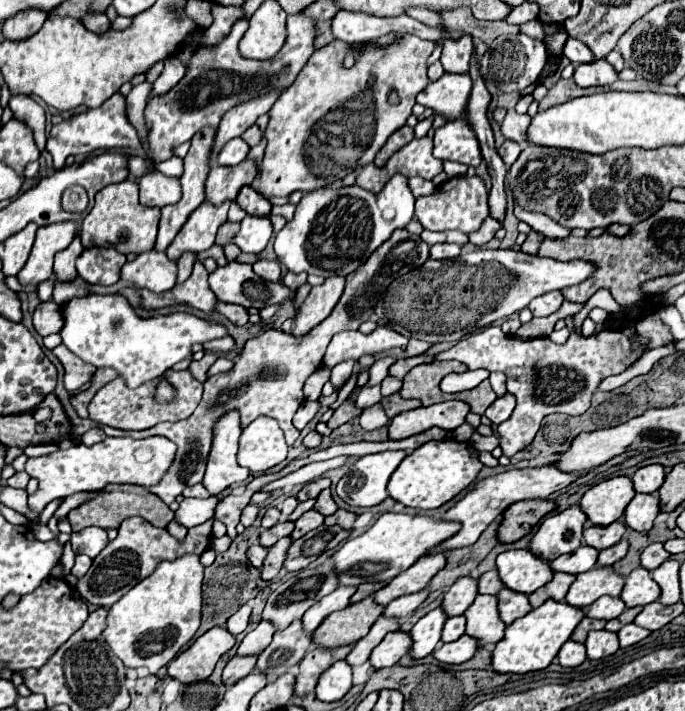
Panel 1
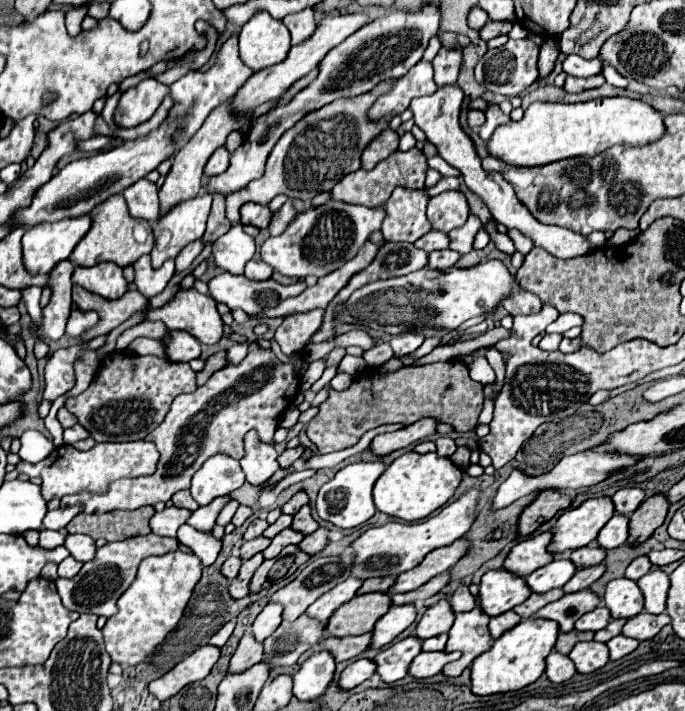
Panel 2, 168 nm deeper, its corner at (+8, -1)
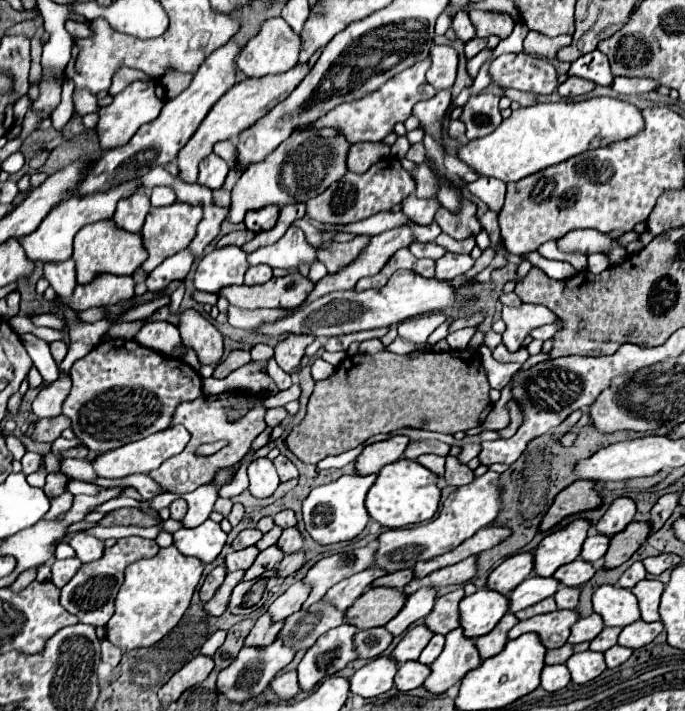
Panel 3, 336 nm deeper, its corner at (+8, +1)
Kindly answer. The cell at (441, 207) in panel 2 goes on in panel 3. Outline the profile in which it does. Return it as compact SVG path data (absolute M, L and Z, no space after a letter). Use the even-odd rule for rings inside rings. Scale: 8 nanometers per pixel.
M410 195L402 201L402 213L420 225L428 225L434 221L439 206L437 199L416 199L416 195Z

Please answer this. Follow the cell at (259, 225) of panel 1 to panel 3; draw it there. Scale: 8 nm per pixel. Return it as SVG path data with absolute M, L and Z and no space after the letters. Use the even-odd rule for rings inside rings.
M224 245L202 257L194 285L198 291L218 293L224 285L242 285L248 269L246 253L238 245Z

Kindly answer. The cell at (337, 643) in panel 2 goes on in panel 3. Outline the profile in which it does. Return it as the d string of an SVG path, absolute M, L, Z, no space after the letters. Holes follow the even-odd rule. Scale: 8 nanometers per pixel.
M384 627L358 631L354 635L354 649L356 649L356 655L362 659L374 659L382 655L390 643L392 643L392 635Z

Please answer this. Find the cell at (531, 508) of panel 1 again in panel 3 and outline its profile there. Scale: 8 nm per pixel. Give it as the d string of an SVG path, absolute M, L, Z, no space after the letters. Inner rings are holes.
M574 481L572 485L568 485L568 489L562 489L556 495L552 507L548 509L548 513L544 515L544 519L540 523L540 531L552 529L566 515L574 515L574 513L580 513L586 509L594 509L600 503L602 503L602 499L596 493L592 481Z

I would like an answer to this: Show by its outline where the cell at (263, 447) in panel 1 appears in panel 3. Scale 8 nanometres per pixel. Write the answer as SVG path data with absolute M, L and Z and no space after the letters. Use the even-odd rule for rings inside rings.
M260 457L260 459L252 461L248 465L248 477L250 477L248 491L254 497L270 497L280 483L276 467L268 457Z

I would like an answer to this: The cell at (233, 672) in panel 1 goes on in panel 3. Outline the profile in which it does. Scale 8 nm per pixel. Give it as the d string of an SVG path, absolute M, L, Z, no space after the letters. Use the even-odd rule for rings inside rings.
M264 613L264 615L256 621L256 625L252 627L252 631L248 633L244 645L246 645L246 647L264 647L264 645L270 645L270 643L276 639L280 627L282 627L282 623L272 623L272 621L270 621L270 615Z

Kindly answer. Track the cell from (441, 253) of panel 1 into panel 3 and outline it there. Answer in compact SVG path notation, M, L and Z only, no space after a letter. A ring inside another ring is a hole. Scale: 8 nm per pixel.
M446 253L436 261L436 277L438 279L454 279L462 273L466 273L474 265L474 259L470 255L456 255Z

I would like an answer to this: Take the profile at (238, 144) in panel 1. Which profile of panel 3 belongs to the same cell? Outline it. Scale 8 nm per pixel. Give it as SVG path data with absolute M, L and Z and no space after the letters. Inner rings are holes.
M212 153L200 163L198 183L206 185L210 189L218 189L224 183L226 175L228 175L228 163L222 157L218 157L216 153Z

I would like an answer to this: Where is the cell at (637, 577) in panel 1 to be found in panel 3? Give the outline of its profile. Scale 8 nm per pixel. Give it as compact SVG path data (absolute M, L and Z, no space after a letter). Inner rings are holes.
M602 585L594 591L592 603L594 603L594 611L602 615L606 627L612 625L626 627L636 619L640 619L640 609L630 589L618 585Z

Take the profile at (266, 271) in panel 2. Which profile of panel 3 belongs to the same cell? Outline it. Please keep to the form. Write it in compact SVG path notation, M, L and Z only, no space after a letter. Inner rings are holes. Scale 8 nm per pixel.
M254 265L254 267L250 267L246 271L244 283L246 285L260 285L260 283L266 283L270 277L272 277L272 267L268 267L268 265Z

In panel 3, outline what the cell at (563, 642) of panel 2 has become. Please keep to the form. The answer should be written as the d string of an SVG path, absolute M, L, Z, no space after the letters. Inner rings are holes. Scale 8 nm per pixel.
M564 643L560 649L550 649L546 651L546 663L548 665L556 665L556 663L566 663L568 657L572 653L578 653L578 651L584 651L588 649L590 643L580 643L580 645L572 645L572 643Z

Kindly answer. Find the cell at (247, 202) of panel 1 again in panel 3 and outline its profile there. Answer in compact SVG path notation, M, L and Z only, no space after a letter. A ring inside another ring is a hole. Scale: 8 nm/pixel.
M268 205L264 209L256 209L252 213L246 213L246 219L244 219L244 225L250 229L250 231L268 231L276 225L276 219L278 219L278 213L280 213L280 207L274 207L274 205Z

